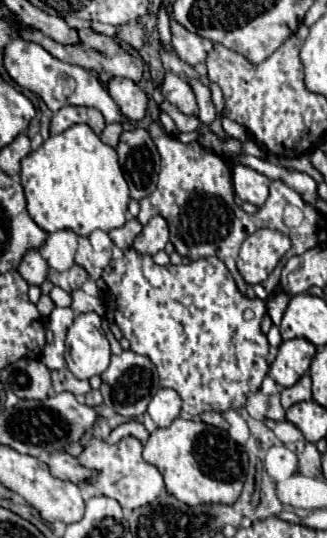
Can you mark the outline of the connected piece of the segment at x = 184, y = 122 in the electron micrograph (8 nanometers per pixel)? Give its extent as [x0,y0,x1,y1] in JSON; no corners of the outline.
[159,102,201,132]

